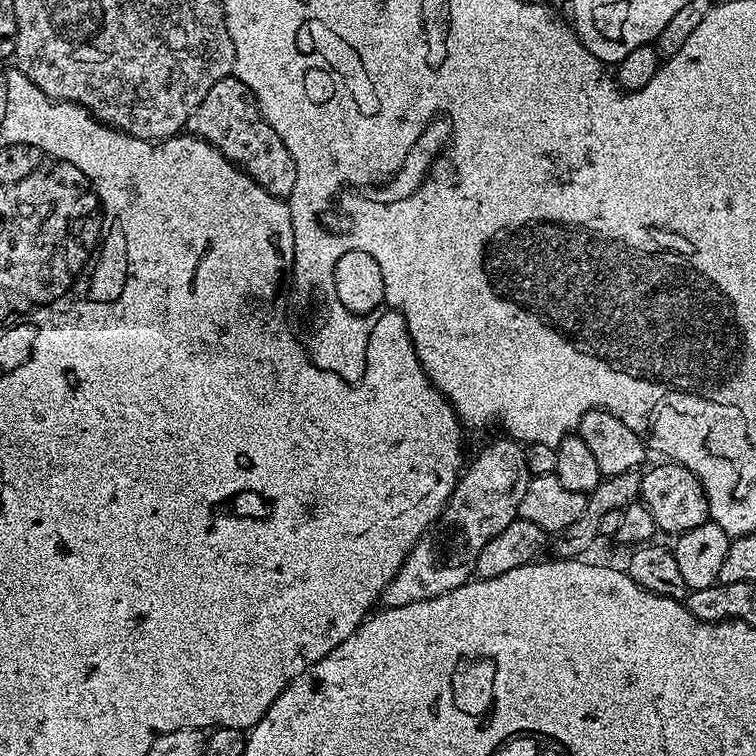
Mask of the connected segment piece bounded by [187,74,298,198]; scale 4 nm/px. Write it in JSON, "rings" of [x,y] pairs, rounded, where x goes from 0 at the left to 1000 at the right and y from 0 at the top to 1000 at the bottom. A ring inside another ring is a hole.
{"rings":[[[312,99],[294,103],[294,108],[283,108],[283,114],[278,114],[278,124],[272,124],[262,146],[251,151],[247,173],[282,190],[304,216],[320,224],[358,259],[385,259],[389,241],[394,237],[389,209],[384,209],[384,198],[373,193],[373,183],[362,177],[362,167],[357,167],[344,149],[331,114]]]}

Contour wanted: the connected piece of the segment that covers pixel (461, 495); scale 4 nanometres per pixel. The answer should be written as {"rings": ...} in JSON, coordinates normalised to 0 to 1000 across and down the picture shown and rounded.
{"rings":[[[676,579],[656,582],[646,587],[624,608],[624,615],[612,620],[603,638],[603,647],[577,692],[558,706],[558,712],[542,728],[542,733],[532,743],[526,759],[508,776],[501,798],[511,804],[521,802],[542,802],[542,796],[558,796],[569,791],[579,791],[579,786],[590,786],[616,769],[626,766],[632,743],[632,733],[638,733],[638,722],[653,712],[653,706],[664,706],[675,690],[684,687],[685,673],[690,664],[690,653],[696,653],[700,638],[698,618],[693,604],[693,593]]]}

